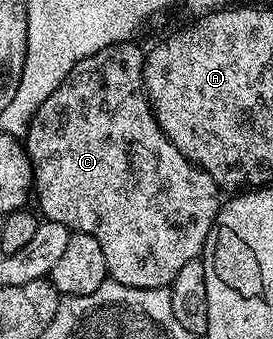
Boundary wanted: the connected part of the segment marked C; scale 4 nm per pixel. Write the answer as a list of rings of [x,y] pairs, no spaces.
[[[123,41],[117,45],[106,47],[78,63],[74,71],[38,107],[34,119],[30,123],[30,131],[26,138],[26,148],[28,158],[32,164],[32,180],[34,182],[34,205],[39,216],[44,221],[57,221],[67,225],[72,231],[94,235],[98,239],[98,247],[102,247],[102,255],[106,255],[106,267],[111,280],[122,283],[126,287],[138,287],[139,289],[163,289],[171,286],[174,275],[186,267],[186,263],[197,260],[203,254],[205,245],[208,244],[208,236],[212,230],[212,225],[216,222],[216,215],[220,211],[222,204],[222,190],[219,185],[210,179],[206,171],[202,171],[162,131],[162,127],[156,122],[156,116],[152,114],[152,102],[148,100],[148,93],[144,89],[144,59],[146,53],[139,49],[132,41]]]

